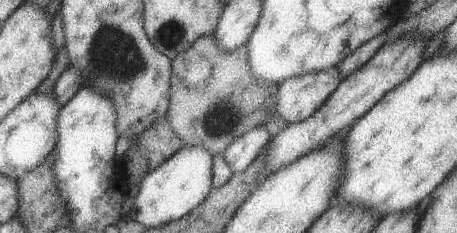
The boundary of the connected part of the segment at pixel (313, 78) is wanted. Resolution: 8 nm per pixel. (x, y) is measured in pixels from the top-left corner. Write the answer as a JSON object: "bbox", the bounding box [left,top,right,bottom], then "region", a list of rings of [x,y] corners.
{"bbox":[277,67,344,123],"region":[[[330,67],[315,73],[306,73],[283,80],[277,92],[277,112],[286,121],[299,123],[312,116],[340,86],[344,80],[338,67]]]}

